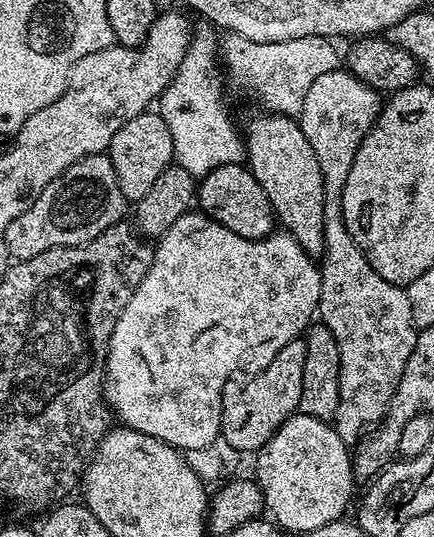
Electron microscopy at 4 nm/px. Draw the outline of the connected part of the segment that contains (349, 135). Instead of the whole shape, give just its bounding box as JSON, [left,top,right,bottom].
[298,68,417,443]

